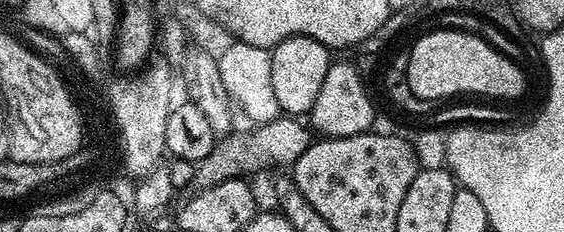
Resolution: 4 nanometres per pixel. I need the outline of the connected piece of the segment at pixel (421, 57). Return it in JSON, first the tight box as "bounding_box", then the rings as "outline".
{"bounding_box":[408,28,527,102],"outline":[[[462,28],[434,29],[427,31],[424,37],[415,41],[415,46],[410,46],[408,55],[408,81],[413,94],[423,100],[442,102],[442,97],[451,97],[454,93],[480,93],[483,97],[519,97],[526,87],[527,81],[518,69],[516,62],[504,53],[499,52],[482,36],[474,37],[465,33]]]}

